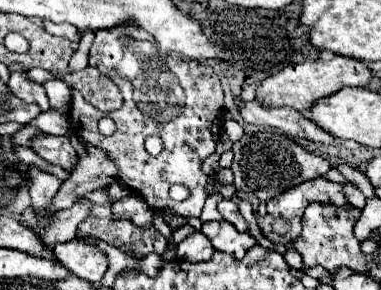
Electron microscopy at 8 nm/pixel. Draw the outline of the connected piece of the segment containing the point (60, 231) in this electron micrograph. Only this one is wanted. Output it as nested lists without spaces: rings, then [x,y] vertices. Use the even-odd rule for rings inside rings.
[[[82,199],[80,203],[74,203],[70,209],[58,211],[54,215],[54,221],[50,221],[50,229],[42,229],[42,233],[38,233],[42,237],[42,241],[46,241],[46,245],[50,245],[50,249],[54,249],[54,245],[60,241],[70,241],[76,237],[76,225],[90,213],[92,203],[88,199]]]

